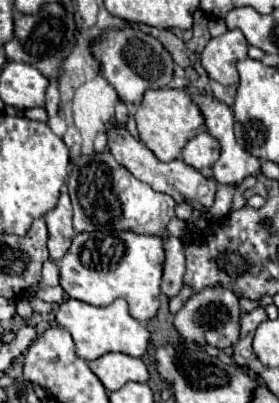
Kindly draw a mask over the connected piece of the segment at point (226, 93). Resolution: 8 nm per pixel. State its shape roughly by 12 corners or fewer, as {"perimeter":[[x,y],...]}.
{"perimeter":[[211,82],[217,100],[233,106],[235,86]]}

